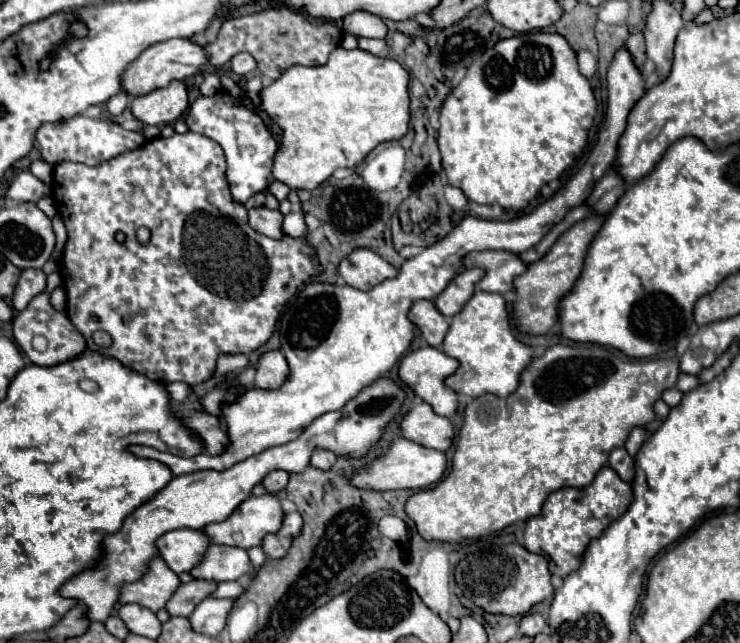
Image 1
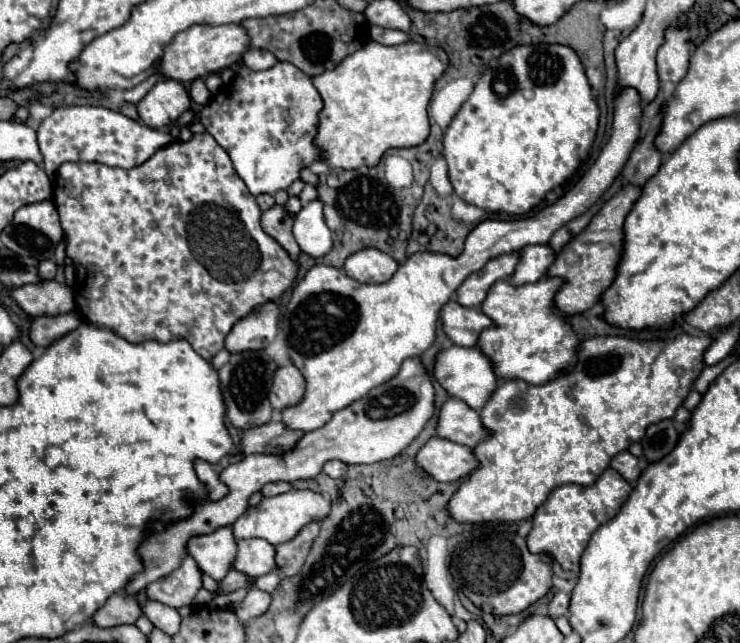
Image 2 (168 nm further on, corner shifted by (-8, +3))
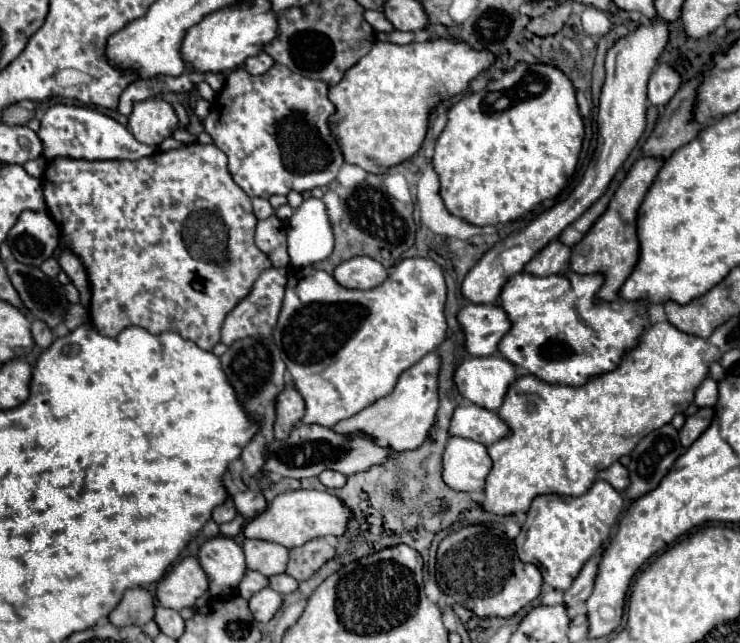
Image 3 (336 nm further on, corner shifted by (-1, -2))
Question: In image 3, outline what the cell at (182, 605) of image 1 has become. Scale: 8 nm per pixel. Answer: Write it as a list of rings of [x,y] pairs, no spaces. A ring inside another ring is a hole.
[[[247,571],[243,581],[239,583],[239,593],[241,593],[241,597],[249,599],[253,593],[265,589],[267,585],[269,585],[269,577],[261,575],[259,571]]]

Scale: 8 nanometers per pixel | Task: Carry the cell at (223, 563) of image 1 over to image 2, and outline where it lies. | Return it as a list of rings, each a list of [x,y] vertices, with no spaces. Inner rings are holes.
[[[262,538],[238,540],[238,554],[232,568],[254,578],[268,574],[274,568],[274,546]]]

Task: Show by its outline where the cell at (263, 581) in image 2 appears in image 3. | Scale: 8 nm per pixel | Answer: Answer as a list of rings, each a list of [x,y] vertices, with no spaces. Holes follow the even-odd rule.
[[[285,573],[275,575],[275,577],[271,577],[269,581],[271,581],[269,587],[275,589],[275,591],[279,591],[279,593],[283,593],[283,595],[285,595],[285,593],[293,593],[293,591],[299,587],[299,581],[293,579],[291,575],[285,575]]]

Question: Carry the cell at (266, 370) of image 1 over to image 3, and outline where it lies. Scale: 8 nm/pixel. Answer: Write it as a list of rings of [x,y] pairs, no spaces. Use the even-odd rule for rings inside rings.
[[[285,387],[285,391],[279,395],[277,403],[277,419],[275,419],[275,439],[287,439],[289,431],[301,423],[301,417],[305,415],[305,401],[299,395],[297,389]]]

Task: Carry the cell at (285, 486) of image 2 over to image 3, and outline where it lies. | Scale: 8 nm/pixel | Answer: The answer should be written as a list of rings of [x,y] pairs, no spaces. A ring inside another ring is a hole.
[[[247,489],[247,491],[235,491],[233,493],[233,503],[239,511],[239,515],[243,515],[245,519],[253,519],[259,513],[265,511],[265,497],[259,489]]]

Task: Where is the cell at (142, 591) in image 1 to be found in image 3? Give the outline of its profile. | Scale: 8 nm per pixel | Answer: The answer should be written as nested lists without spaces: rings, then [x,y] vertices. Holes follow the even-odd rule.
[[[183,557],[157,585],[157,601],[163,607],[181,611],[183,607],[195,607],[195,601],[209,589],[209,577],[205,575],[197,557]]]

